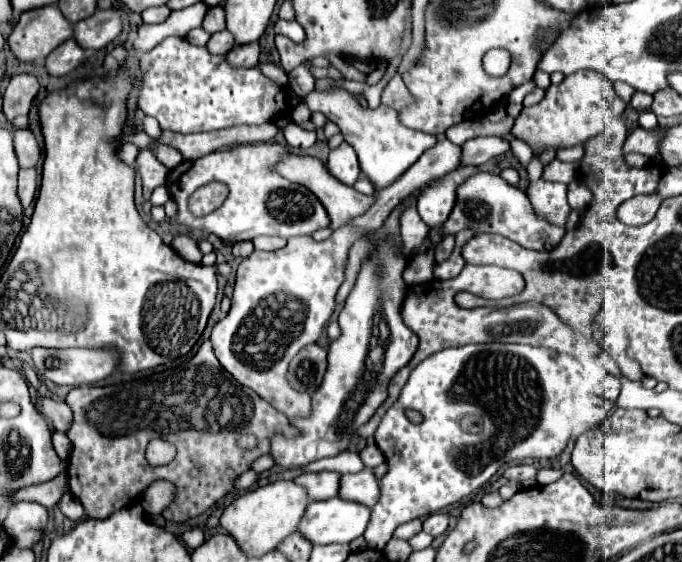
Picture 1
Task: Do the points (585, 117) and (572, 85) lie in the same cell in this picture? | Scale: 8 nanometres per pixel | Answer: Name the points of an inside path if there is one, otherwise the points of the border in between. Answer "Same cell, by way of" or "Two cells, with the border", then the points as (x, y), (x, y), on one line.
Same cell, by way of (584, 110)

